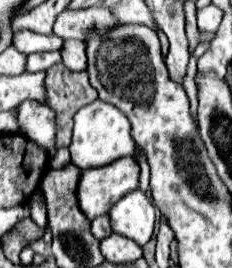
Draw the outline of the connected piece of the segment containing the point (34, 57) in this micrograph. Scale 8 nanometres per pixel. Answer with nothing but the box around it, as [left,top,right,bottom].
[25,52,61,72]

